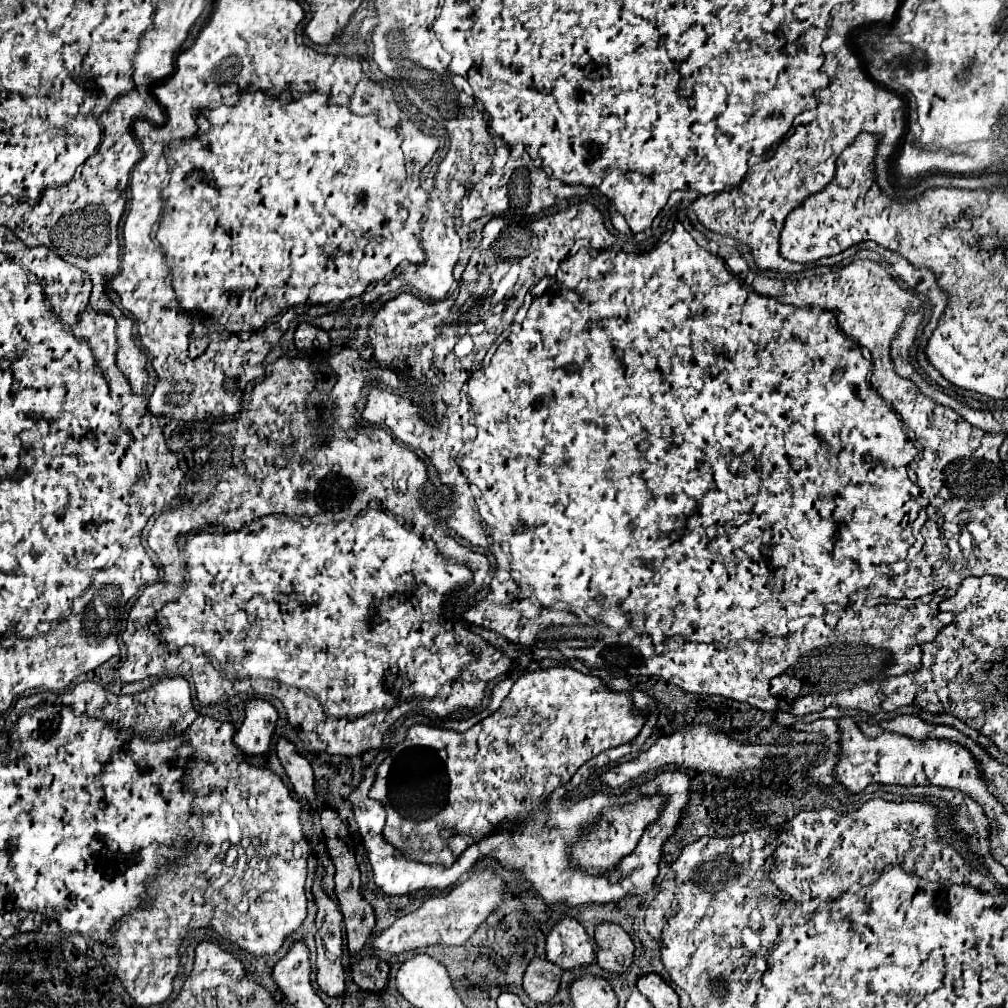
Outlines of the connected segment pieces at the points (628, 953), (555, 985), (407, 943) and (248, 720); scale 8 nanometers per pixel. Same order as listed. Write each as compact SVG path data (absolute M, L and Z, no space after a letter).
M599 924L595 930L597 964L615 974L623 976L633 964L633 942L631 936L619 924Z
M533 958L523 976L523 990L537 1004L547 1004L559 990L563 970L545 958Z
M485 866L483 872L473 872L465 882L457 884L443 896L429 898L423 906L385 928L375 940L373 948L389 954L401 954L415 948L425 948L431 944L463 944L475 932L475 928L493 912L505 898L505 886L491 866Z
M267 700L245 702L245 722L235 734L235 744L245 754L265 754L271 744L271 736L277 722L277 710Z

